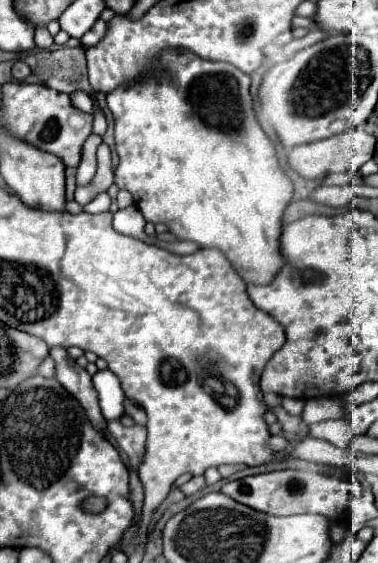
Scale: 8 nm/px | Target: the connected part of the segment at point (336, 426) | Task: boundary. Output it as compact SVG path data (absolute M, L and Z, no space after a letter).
M328 419L328 421L320 421L310 425L310 435L318 437L318 439L326 439L334 445L338 445L340 437L344 437L348 433L348 423L344 423L342 419Z

